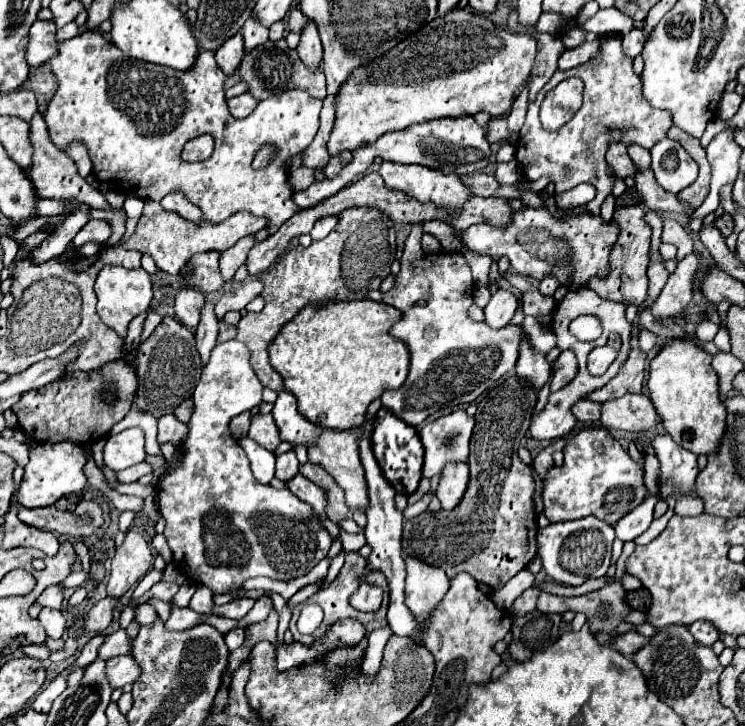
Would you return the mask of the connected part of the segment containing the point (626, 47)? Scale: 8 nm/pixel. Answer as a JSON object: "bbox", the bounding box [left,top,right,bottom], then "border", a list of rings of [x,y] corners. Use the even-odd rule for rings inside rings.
{"bbox":[621,28,647,58],"border":[[[633,28],[631,32],[623,34],[623,36],[621,36],[621,40],[623,40],[623,52],[625,52],[627,56],[635,58],[635,56],[639,56],[639,54],[643,52],[643,44],[645,44],[645,40],[647,40],[647,38],[645,38],[643,30]]]}

